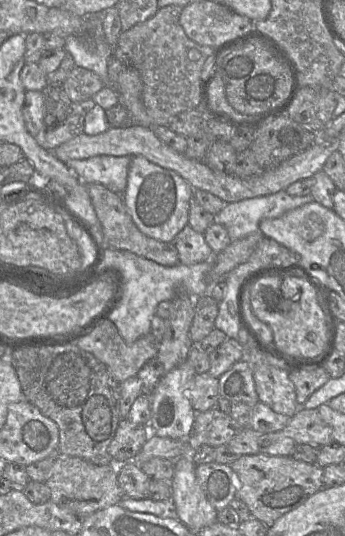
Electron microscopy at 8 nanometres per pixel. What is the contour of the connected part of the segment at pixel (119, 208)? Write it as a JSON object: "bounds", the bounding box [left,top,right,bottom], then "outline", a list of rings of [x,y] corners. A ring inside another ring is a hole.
{"bounds":[86,183,180,267],"outline":[[[99,183],[86,184],[86,186],[102,229],[102,242],[106,248],[127,250],[162,266],[173,267],[180,264],[179,253],[173,242],[162,242],[150,238],[138,229],[121,194],[112,192]]]}

